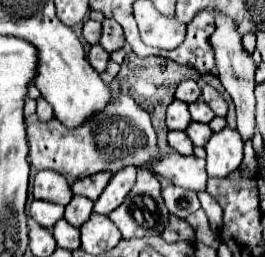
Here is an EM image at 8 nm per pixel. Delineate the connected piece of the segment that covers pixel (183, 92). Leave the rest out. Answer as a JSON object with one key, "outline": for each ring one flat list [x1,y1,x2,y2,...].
{"outline":[[192,79,182,81,176,89,176,99,184,101,184,103,194,103,198,97,200,97,200,85]]}

